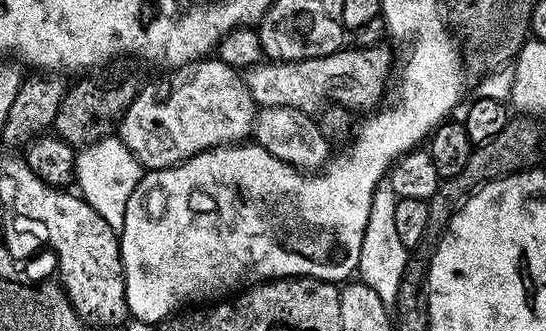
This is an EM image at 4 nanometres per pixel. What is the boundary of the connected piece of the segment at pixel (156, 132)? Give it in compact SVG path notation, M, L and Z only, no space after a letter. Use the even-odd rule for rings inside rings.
M217 58L198 61L189 72L190 76L184 77L162 101L158 101L149 90L141 91L117 125L117 135L126 143L128 150L137 158L143 169L173 168L198 152L218 148L221 144L237 144L251 135L256 105L239 73Z

